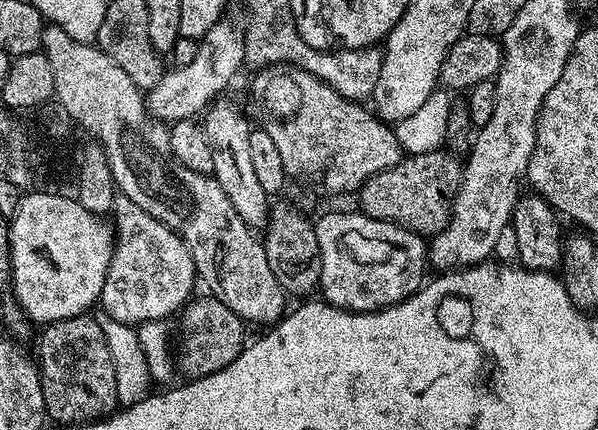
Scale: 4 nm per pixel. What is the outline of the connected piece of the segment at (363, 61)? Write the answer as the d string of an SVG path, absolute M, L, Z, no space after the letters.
M291 28L280 29L273 39L272 45L276 48L277 58L285 62L297 65L299 69L310 71L318 79L322 79L338 95L342 95L347 101L367 102L375 94L376 84L380 78L380 62L382 53L379 48L369 47L367 49L337 49L325 51L310 47L304 41L298 39L297 34Z

